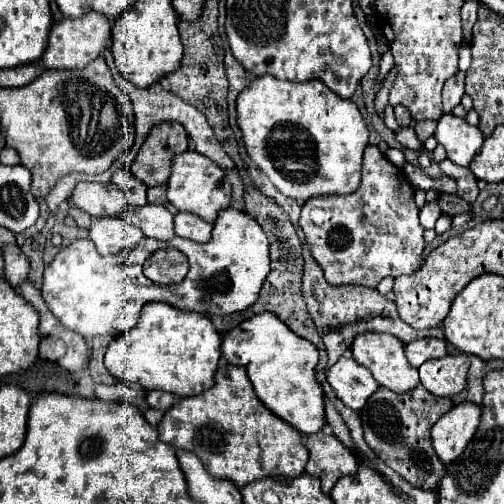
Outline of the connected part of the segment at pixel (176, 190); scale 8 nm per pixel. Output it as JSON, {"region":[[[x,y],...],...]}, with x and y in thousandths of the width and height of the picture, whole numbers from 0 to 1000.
{"region":[[[385,298],[353,306],[353,313],[345,317],[345,329],[341,329],[337,361],[333,361],[333,401],[337,405],[345,405],[361,421],[385,421],[389,429],[397,429],[409,440],[425,440],[433,417],[456,409],[456,389],[460,389],[460,373],[444,349],[440,333],[425,317],[401,310]]]}

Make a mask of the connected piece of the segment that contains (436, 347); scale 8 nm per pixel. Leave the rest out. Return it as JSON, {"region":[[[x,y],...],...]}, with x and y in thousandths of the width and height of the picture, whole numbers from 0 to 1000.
{"region":[[[865,671],[817,675],[813,683],[806,683],[806,706],[810,706],[810,718],[813,718],[821,730],[829,730],[829,726],[837,726],[845,714],[885,706],[885,683],[881,683],[877,675],[865,675]]]}

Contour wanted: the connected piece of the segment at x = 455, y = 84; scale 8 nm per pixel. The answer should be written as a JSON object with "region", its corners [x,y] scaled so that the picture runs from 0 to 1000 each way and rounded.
{"region":[[[909,143],[901,147],[885,167],[881,167],[881,179],[877,179],[877,206],[881,206],[881,222],[897,222],[901,210],[913,206],[921,190],[921,143]]]}

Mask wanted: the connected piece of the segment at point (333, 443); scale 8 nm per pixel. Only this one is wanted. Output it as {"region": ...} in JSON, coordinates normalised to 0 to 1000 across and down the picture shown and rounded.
{"region":[[[627,857],[607,865],[607,889],[615,901],[607,937],[635,948],[647,980],[655,980],[671,948],[702,944],[710,937],[710,913],[702,897],[659,861]]]}

